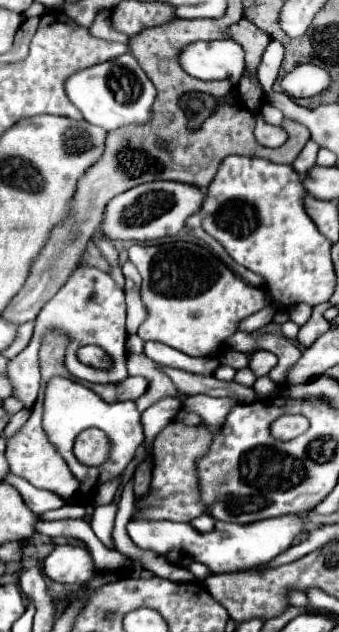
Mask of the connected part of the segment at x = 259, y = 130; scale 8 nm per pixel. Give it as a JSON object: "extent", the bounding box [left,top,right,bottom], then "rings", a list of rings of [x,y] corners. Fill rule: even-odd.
{"extent":[256,116,286,146],"rings":[[[258,116],[256,122],[256,140],[262,146],[282,146],[282,142],[286,142],[286,132],[280,126],[270,126],[262,120],[262,116]]]}

